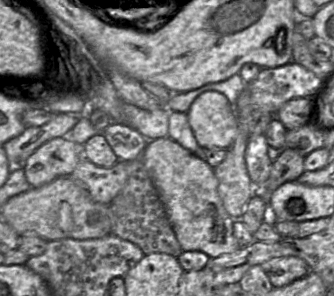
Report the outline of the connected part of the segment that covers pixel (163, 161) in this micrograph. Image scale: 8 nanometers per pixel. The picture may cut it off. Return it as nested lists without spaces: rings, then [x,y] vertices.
[[[169,136],[149,140],[142,160],[183,251],[201,251],[216,258],[240,248],[233,234],[235,219],[223,206],[214,168]]]

